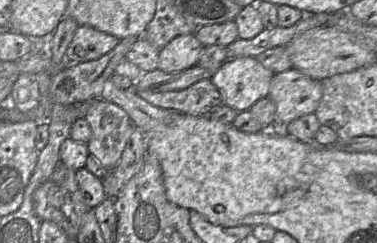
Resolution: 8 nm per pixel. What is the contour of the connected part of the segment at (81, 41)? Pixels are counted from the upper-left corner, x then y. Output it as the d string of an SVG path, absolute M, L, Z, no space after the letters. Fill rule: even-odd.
M78 25L66 50L69 64L78 64L101 58L113 50L120 39L87 25Z

